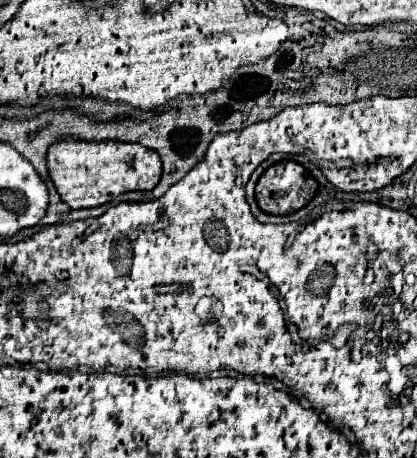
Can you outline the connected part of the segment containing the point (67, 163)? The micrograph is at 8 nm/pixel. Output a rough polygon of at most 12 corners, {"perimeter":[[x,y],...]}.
{"perimeter":[[65,139],[47,165],[71,209],[151,191],[159,155]]}

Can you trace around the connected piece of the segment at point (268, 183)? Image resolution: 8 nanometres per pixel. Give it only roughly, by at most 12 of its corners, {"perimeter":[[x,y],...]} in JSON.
{"perimeter":[[295,161],[269,167],[255,189],[265,213],[303,209],[319,183]]}

